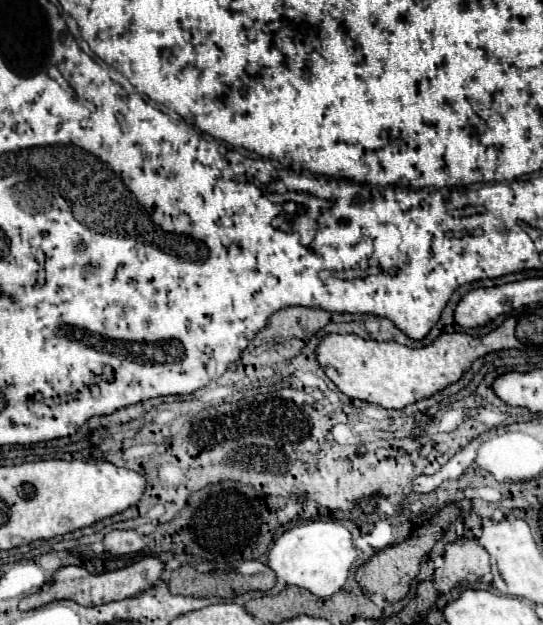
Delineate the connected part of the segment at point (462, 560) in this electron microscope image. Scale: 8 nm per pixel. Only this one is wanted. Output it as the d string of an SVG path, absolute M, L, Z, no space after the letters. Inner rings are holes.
M457 540L445 546L445 566L435 570L435 588L449 592L469 576L489 574L489 554L475 540Z

